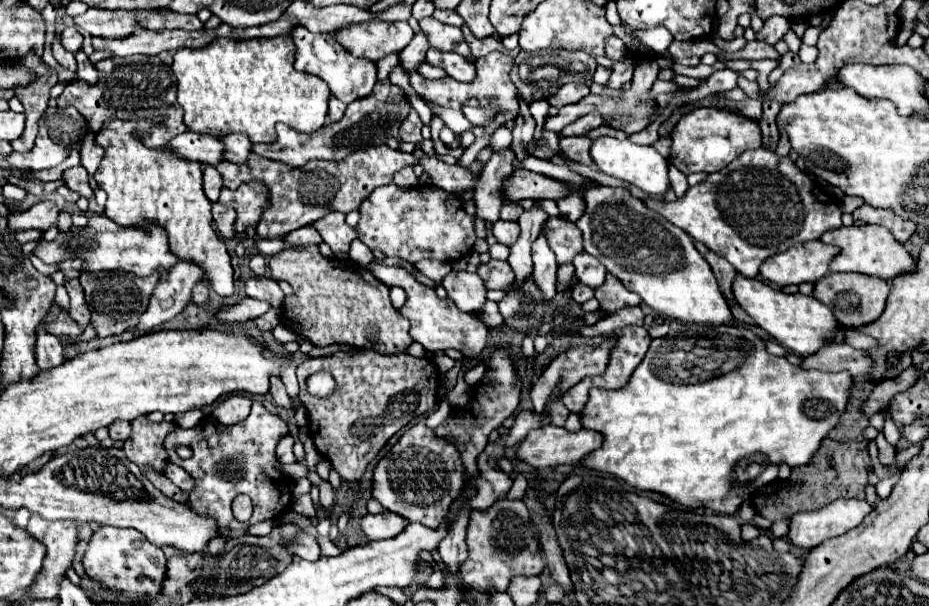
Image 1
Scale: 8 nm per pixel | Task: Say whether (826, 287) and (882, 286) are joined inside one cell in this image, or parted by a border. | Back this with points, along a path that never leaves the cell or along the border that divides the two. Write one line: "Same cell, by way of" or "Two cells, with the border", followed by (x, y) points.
Same cell, by way of (856, 282)

